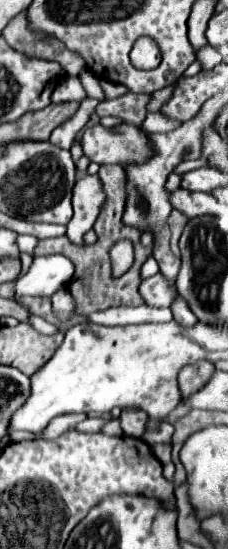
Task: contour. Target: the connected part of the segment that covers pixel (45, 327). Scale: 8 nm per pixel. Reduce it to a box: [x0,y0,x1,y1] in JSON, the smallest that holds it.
[30,314,58,335]

